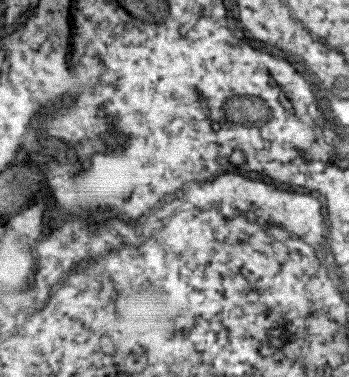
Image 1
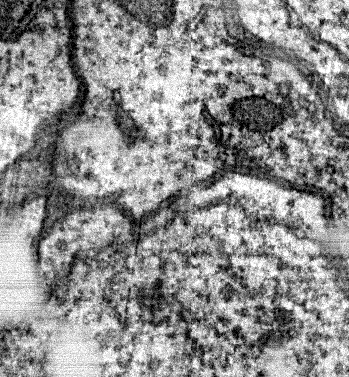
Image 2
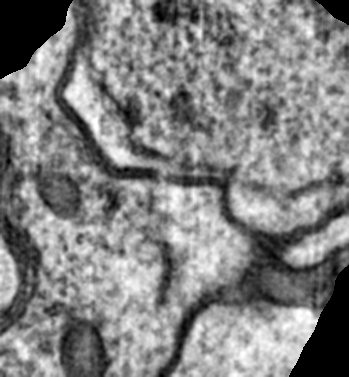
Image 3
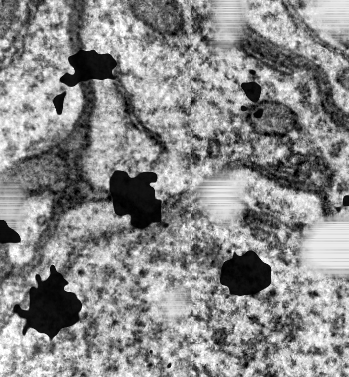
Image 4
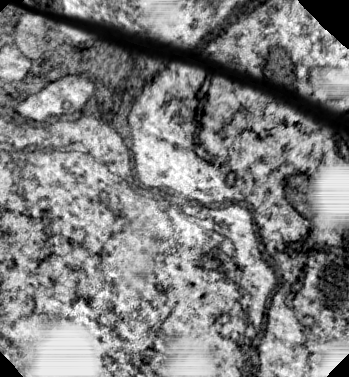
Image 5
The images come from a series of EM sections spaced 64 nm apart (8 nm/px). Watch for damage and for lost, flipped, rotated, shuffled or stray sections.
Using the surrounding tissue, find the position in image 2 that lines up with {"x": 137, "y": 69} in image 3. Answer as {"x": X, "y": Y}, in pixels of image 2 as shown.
{"x": 276, "y": 262}

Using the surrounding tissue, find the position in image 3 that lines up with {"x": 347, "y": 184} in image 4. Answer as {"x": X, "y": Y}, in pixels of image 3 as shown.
{"x": 33, "y": 89}

